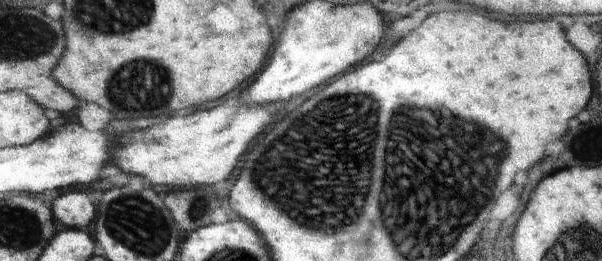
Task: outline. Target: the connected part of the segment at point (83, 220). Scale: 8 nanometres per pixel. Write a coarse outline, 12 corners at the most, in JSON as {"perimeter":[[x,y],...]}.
{"perimeter":[[80,190],[58,196],[50,208],[64,229],[86,228],[94,208]]}

